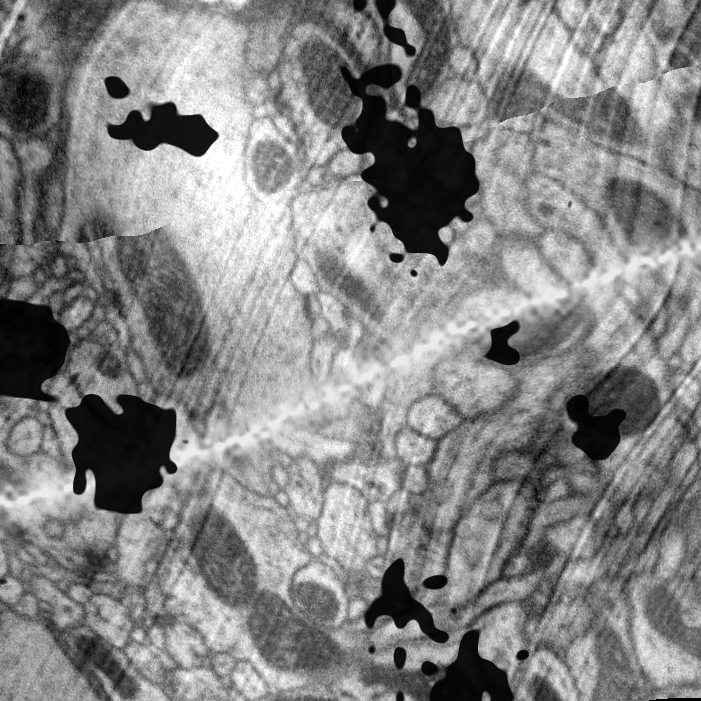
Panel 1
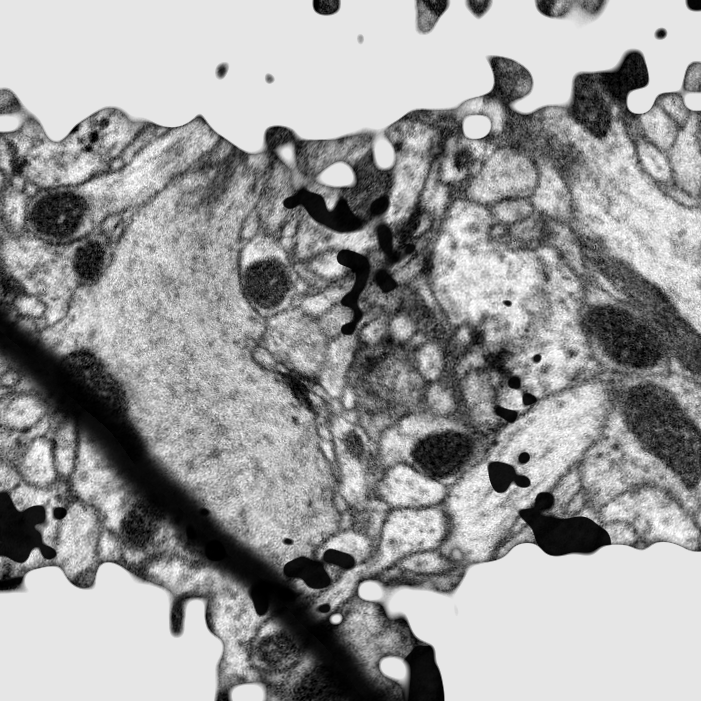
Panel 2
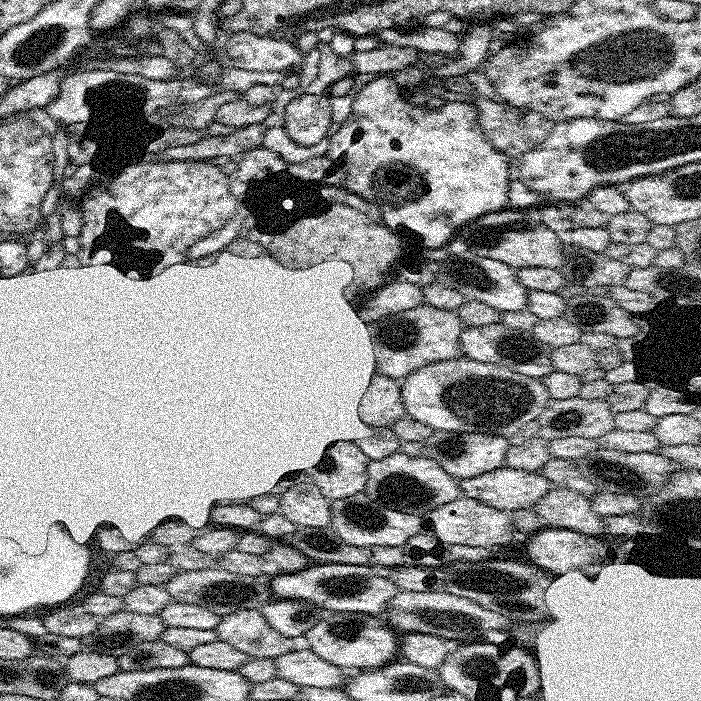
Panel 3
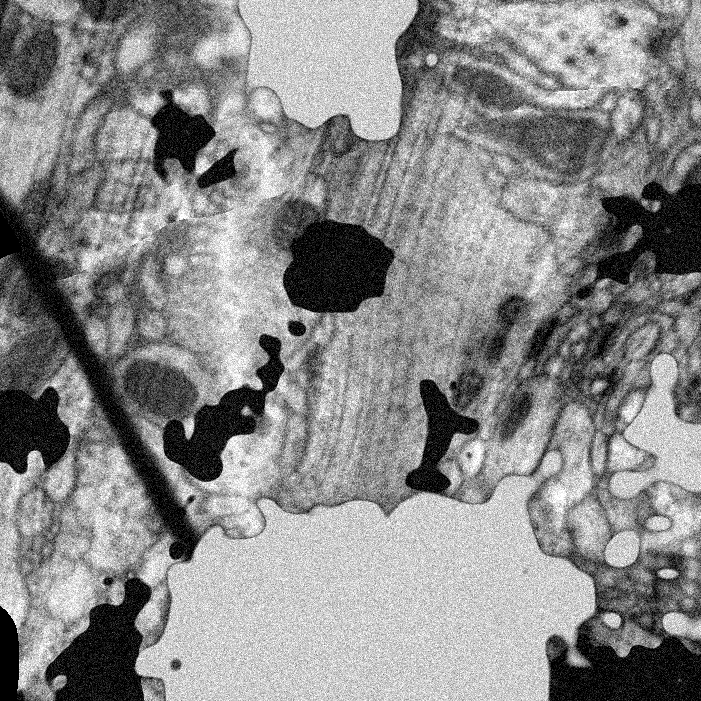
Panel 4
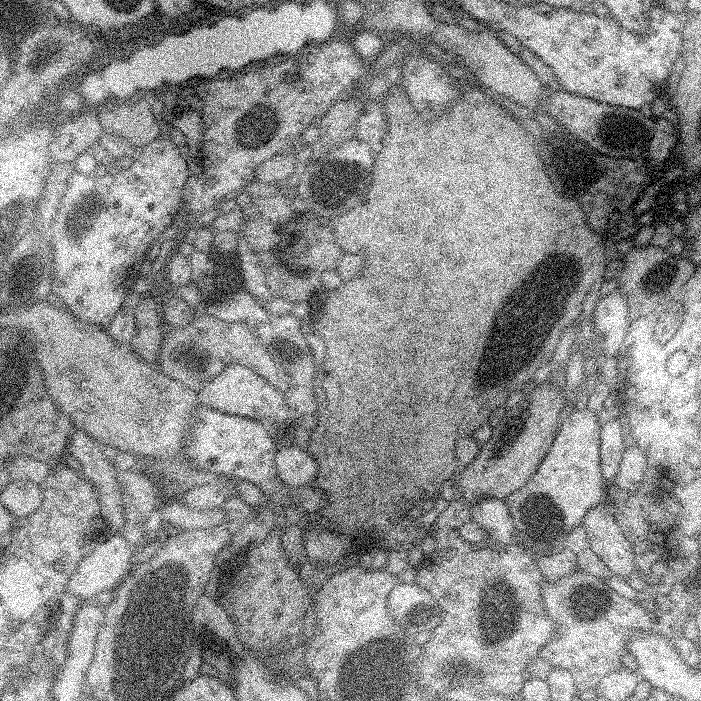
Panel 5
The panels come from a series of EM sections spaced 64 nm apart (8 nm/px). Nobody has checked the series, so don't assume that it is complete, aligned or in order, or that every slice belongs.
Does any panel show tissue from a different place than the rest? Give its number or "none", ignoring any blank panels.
3

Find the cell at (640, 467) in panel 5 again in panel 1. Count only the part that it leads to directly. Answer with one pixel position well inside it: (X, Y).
(25, 437)

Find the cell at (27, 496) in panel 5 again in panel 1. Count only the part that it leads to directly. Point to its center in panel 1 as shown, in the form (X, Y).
(688, 394)

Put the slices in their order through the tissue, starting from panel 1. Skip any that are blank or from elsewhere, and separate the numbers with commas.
1, 4, 2, 5

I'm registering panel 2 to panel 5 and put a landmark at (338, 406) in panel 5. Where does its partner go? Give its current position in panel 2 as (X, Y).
(309, 479)

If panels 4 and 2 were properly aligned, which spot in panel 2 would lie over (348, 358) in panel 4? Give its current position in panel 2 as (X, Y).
(261, 387)

